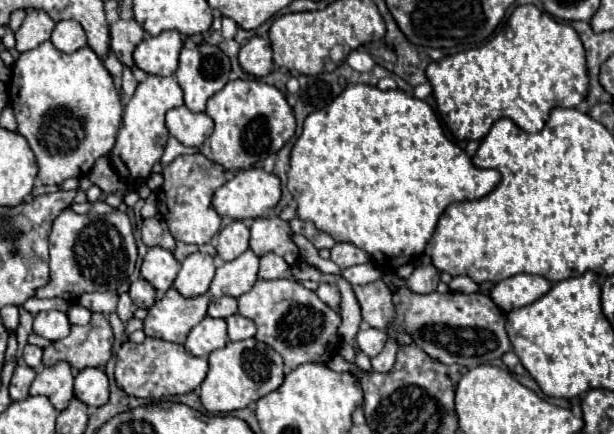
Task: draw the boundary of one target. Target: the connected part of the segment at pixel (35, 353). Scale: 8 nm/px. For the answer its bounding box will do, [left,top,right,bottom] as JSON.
[23,344,43,368]

